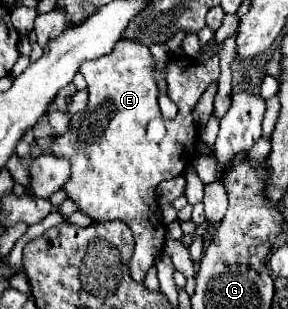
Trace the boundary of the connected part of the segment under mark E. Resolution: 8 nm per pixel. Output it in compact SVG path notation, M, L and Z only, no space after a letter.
M122 39L116 43L116 49L110 55L100 59L88 61L80 67L90 91L90 101L84 111L78 111L70 119L70 131L66 135L56 137L52 145L52 153L60 157L68 157L72 161L72 175L70 181L64 185L68 199L78 203L80 211L90 215L94 221L110 221L120 219L124 221L134 233L134 257L130 261L132 279L144 281L144 275L150 265L160 257L164 243L166 243L166 227L158 213L156 201L156 185L164 179L178 177L186 171L186 167L196 157L196 125L192 119L194 105L206 91L206 87L218 79L220 75L220 51L222 43L216 45L216 53L208 63L198 63L186 55L170 55L166 67L166 85L170 99L178 105L178 115L172 121L162 119L158 107L158 91L156 91L156 77L152 75L152 53L148 47L136 43L136 39Z

